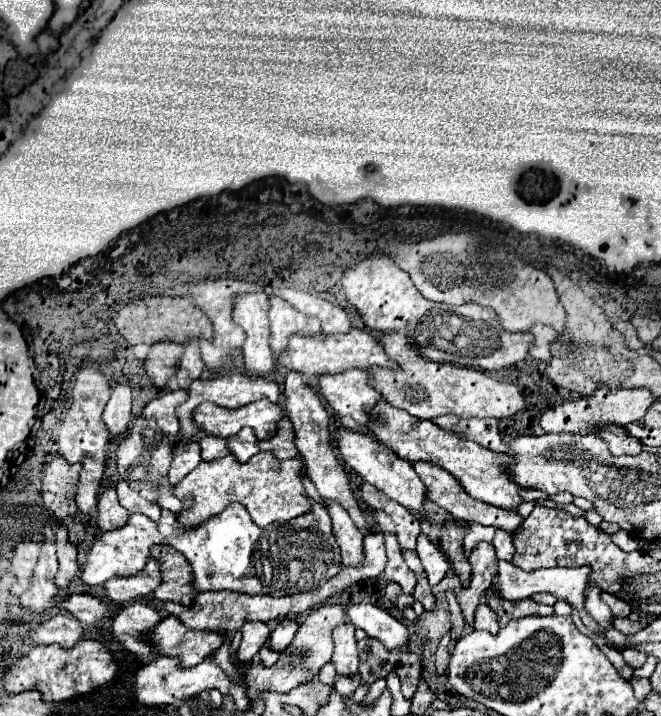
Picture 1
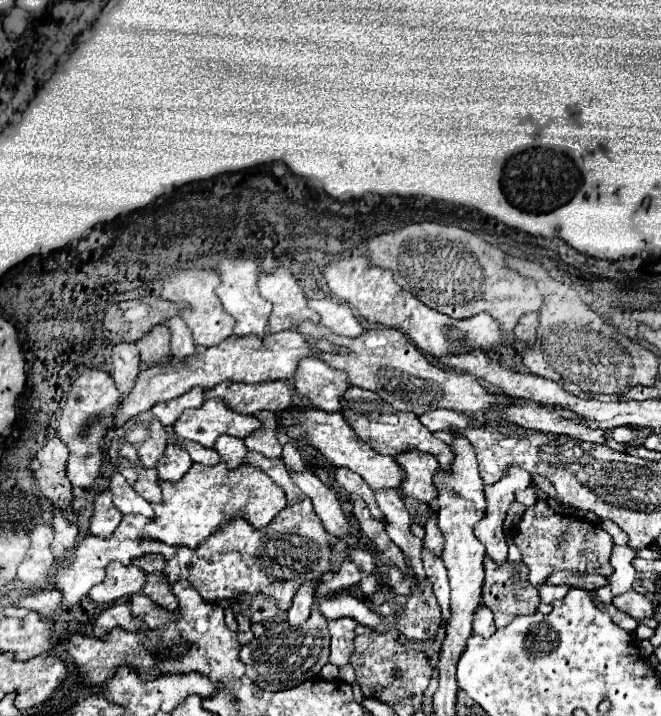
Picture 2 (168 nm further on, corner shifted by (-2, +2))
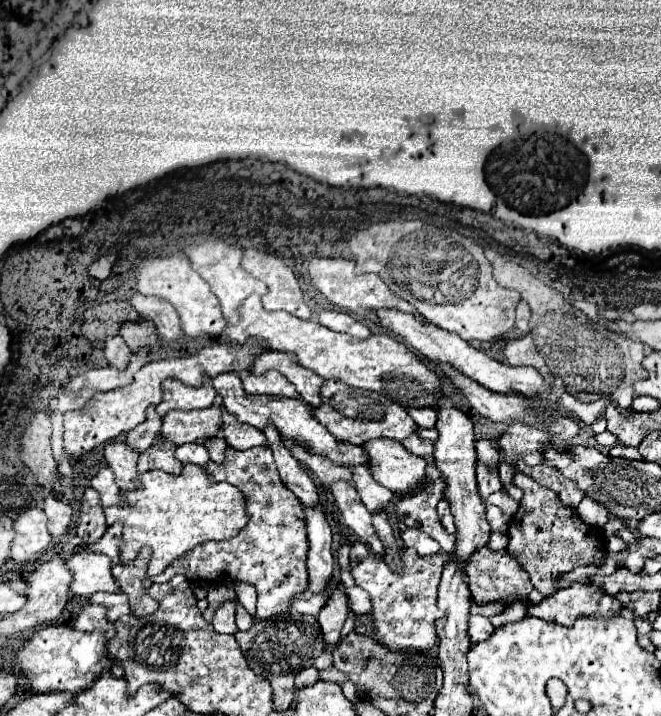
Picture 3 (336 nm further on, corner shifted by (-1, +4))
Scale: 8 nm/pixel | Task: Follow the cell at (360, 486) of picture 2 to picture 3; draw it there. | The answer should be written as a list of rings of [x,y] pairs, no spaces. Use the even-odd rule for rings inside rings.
[[[295,444],[293,450],[291,450],[291,454],[293,454],[303,466],[307,466],[325,486],[331,486],[331,484],[335,484],[335,482],[339,482],[339,480],[345,480],[345,482],[353,484],[349,468],[337,466],[337,464],[333,464],[331,460],[327,460],[325,456],[311,456],[301,444]]]

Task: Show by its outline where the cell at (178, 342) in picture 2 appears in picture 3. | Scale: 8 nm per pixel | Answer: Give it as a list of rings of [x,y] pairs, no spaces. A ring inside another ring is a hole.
[[[135,294],[131,298],[131,304],[137,308],[137,312],[143,318],[149,318],[151,322],[155,322],[157,332],[163,340],[171,342],[171,340],[181,338],[179,314],[175,312],[175,308],[171,304],[167,304],[165,300],[153,298],[153,296],[143,296],[143,294]]]

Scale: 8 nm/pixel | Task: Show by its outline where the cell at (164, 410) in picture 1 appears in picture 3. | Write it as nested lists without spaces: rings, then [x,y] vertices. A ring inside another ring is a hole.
[[[211,378],[203,380],[201,388],[191,388],[179,384],[177,380],[165,380],[163,400],[155,410],[159,416],[165,416],[169,410],[201,410],[201,408],[209,408],[215,396],[217,392],[211,384]]]

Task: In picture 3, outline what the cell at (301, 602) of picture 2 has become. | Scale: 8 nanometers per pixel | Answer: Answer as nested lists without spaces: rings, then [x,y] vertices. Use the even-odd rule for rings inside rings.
[[[307,508],[307,534],[309,534],[309,592],[323,592],[333,574],[333,552],[331,552],[331,528],[325,520],[325,514],[319,508]]]

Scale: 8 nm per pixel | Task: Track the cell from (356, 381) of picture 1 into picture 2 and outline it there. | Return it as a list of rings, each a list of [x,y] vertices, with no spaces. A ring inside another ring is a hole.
[[[308,356],[298,362],[298,368],[292,376],[292,384],[296,390],[306,396],[316,408],[326,412],[338,412],[340,398],[348,390],[348,382],[344,372],[332,370],[324,362]]]

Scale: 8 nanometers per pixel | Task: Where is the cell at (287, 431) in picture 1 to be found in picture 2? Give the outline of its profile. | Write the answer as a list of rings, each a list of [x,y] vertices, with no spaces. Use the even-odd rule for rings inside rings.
[[[258,412],[256,418],[262,420],[262,430],[254,430],[248,438],[244,438],[244,444],[248,450],[256,450],[268,458],[280,458],[282,456],[282,444],[278,442],[276,434],[276,414],[274,412]]]

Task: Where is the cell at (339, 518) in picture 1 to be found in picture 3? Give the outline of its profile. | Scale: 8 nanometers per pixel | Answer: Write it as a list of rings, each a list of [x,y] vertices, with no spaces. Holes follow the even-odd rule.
[[[271,424],[263,432],[267,436],[269,448],[273,450],[275,464],[277,464],[277,470],[281,474],[283,484],[301,500],[301,504],[307,504],[309,508],[315,508],[319,504],[319,494],[317,494],[317,488],[315,488],[311,476],[289,454],[283,440],[279,438],[279,432],[275,432],[275,428],[271,428]]]

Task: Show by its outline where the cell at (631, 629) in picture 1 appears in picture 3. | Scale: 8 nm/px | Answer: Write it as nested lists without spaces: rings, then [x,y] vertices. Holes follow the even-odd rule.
[[[573,584],[543,598],[539,604],[531,604],[529,614],[571,626],[579,616],[619,616],[621,603],[603,591],[599,592],[593,584]]]

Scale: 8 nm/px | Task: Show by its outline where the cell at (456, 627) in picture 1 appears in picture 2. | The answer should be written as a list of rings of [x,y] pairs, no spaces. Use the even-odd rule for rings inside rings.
[[[426,546],[422,548],[422,562],[424,562],[424,570],[426,570],[426,576],[434,588],[434,594],[440,602],[440,608],[442,608],[442,616],[444,616],[444,622],[448,620],[448,610],[450,610],[450,586],[448,586],[448,576],[446,576],[446,570],[440,562],[440,556],[432,554]]]

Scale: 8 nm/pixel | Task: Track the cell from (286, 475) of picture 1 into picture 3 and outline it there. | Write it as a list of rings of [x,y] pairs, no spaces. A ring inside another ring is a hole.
[[[187,464],[179,476],[151,470],[141,474],[137,484],[141,484],[141,488],[123,492],[131,506],[105,508],[105,516],[109,524],[117,520],[123,522],[121,562],[133,562],[143,546],[153,550],[147,576],[161,574],[173,560],[181,558],[201,542],[233,538],[249,522],[243,492],[229,482],[211,482],[203,466]]]

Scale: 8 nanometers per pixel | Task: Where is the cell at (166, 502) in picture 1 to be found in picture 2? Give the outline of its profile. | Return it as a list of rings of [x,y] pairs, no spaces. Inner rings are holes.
[[[140,470],[136,484],[132,486],[136,494],[146,498],[148,502],[160,502],[160,486],[158,486],[158,474],[156,470]]]

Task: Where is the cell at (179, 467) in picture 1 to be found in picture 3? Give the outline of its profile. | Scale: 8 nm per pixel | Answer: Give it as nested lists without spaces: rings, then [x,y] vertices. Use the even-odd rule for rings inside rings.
[[[159,440],[157,444],[153,444],[147,452],[143,452],[139,456],[137,462],[137,470],[143,474],[147,470],[165,470],[169,474],[179,474],[183,464],[179,464],[179,460],[175,458],[175,444],[167,442],[167,440]]]

